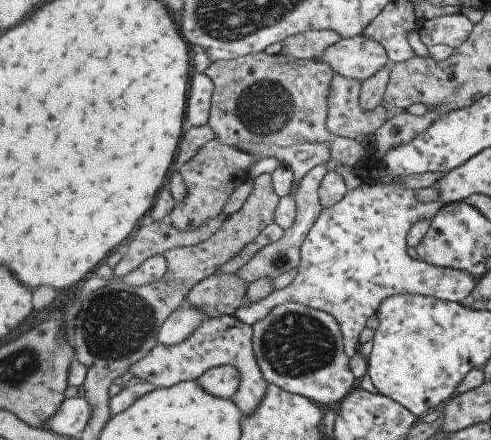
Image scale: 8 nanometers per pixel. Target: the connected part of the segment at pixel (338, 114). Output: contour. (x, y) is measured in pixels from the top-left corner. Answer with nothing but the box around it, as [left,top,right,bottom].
[328,73,387,140]

